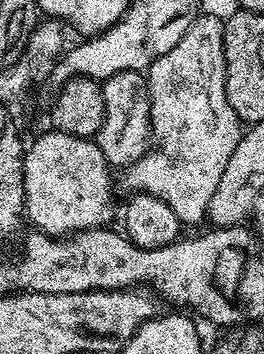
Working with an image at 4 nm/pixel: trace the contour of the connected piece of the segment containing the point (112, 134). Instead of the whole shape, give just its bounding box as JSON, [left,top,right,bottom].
[96,71,150,165]

